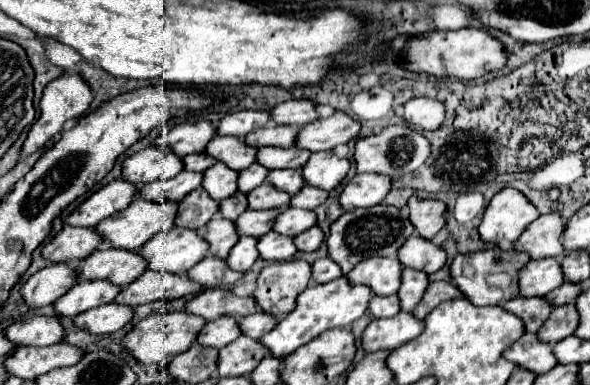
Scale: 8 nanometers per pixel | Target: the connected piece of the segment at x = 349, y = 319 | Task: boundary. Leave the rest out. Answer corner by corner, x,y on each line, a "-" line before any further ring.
346,276
336,278
332,282
326,282
326,284
308,286
298,296
298,306
270,334
266,334
266,338
262,338
260,342
274,356
280,356
280,358
282,356
288,356
296,348
304,346
306,342
310,342
312,338
316,338
320,332
324,332
328,328
338,328
338,326
344,328
344,326
350,326
354,320
358,320
366,312
370,298
372,298
372,290
368,286
350,284
350,280

